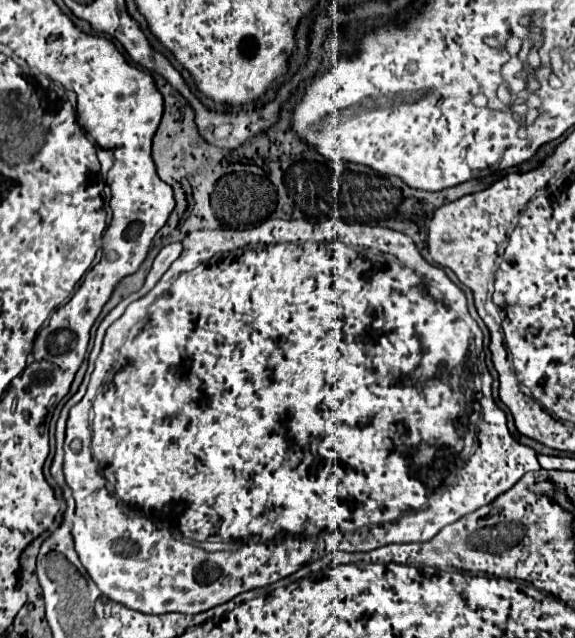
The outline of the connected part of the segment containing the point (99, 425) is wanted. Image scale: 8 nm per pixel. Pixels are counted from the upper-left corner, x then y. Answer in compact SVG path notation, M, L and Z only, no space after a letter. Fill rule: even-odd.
M266 219L262 225L252 227L252 229L244 229L244 231L240 231L240 229L220 229L220 231L200 229L200 231L192 231L192 233L188 233L184 237L182 245L184 245L184 249L182 249L180 257L162 275L162 279L154 285L154 289L148 295L144 295L144 297L128 305L124 315L108 327L108 331L104 335L102 351L98 355L92 379L90 379L90 385L88 385L88 393L82 397L80 403L76 403L70 409L68 423L66 423L63 445L63 473L64 477L66 477L66 483L72 489L72 495L76 499L76 521L72 525L74 549L78 553L78 557L80 557L80 563L84 565L84 569L88 571L88 575L96 583L96 587L102 591L102 595L106 595L112 601L118 601L118 603L134 609L134 611L142 611L142 613L156 613L156 615L160 615L160 613L176 611L176 613L196 615L196 613L208 611L208 609L212 609L216 605L222 605L222 603L230 601L232 597L236 597L242 591L264 587L264 585L270 585L274 581L280 581L280 579L292 575L294 571L298 571L302 565L310 563L312 559L316 561L316 559L328 555L330 551L338 551L338 549L342 549L342 551L372 551L372 549L378 549L378 547L388 545L388 543L430 541L442 527L446 527L446 525L458 521L460 517L464 517L464 515L468 515L468 513L492 503L498 495L502 495L504 491L514 487L522 479L524 473L540 471L540 463L536 459L536 451L526 447L526 445L522 445L522 443L518 443L510 435L510 431L506 427L504 411L500 411L496 407L492 397L484 396L480 400L480 397L482 397L482 381L480 381L480 371L476 367L476 361L485 360L485 357L478 357L476 349L480 347L482 331L480 331L478 323L470 317L465 293L462 293L462 289L458 289L448 279L448 275L440 267L434 267L434 265L426 263L424 257L418 253L414 241L410 237L406 237L404 233L392 231L392 229L377 223L374 223L374 225L368 225L368 223L346 223L346 221L339 219L336 219L334 227L332 227L332 221ZM198 539L200 541L222 541L230 549L226 549L226 551L210 551L208 553L202 547L198 547L198 543L196 543Z

